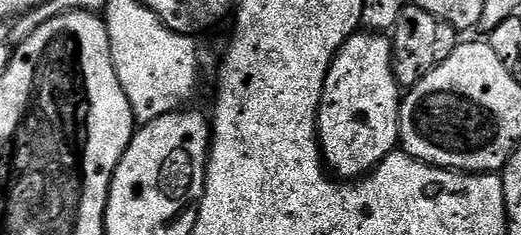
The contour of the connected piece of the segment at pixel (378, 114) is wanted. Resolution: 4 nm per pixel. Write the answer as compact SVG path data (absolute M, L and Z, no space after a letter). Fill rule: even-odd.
M358 32L347 38L337 49L337 55L333 58L331 68L327 72L323 96L317 109L317 140L321 144L321 156L326 167L338 179L363 178L387 155L398 149L401 136L402 101L402 87L398 86L393 75L392 41L381 32Z

